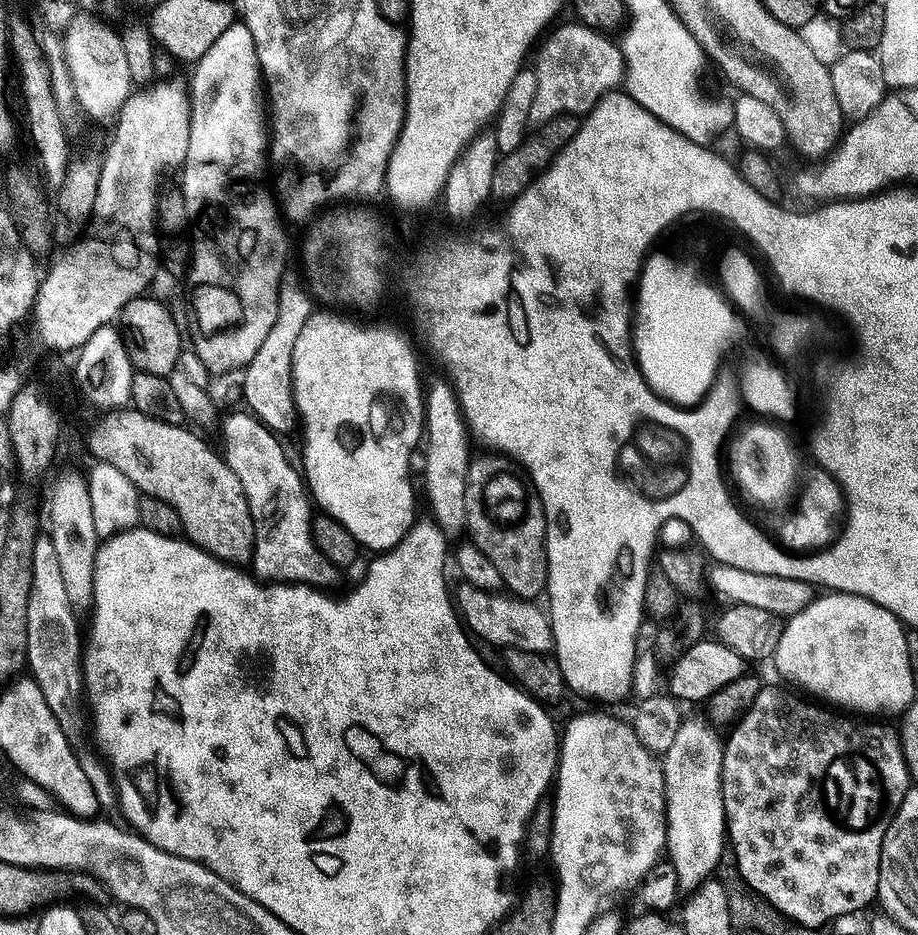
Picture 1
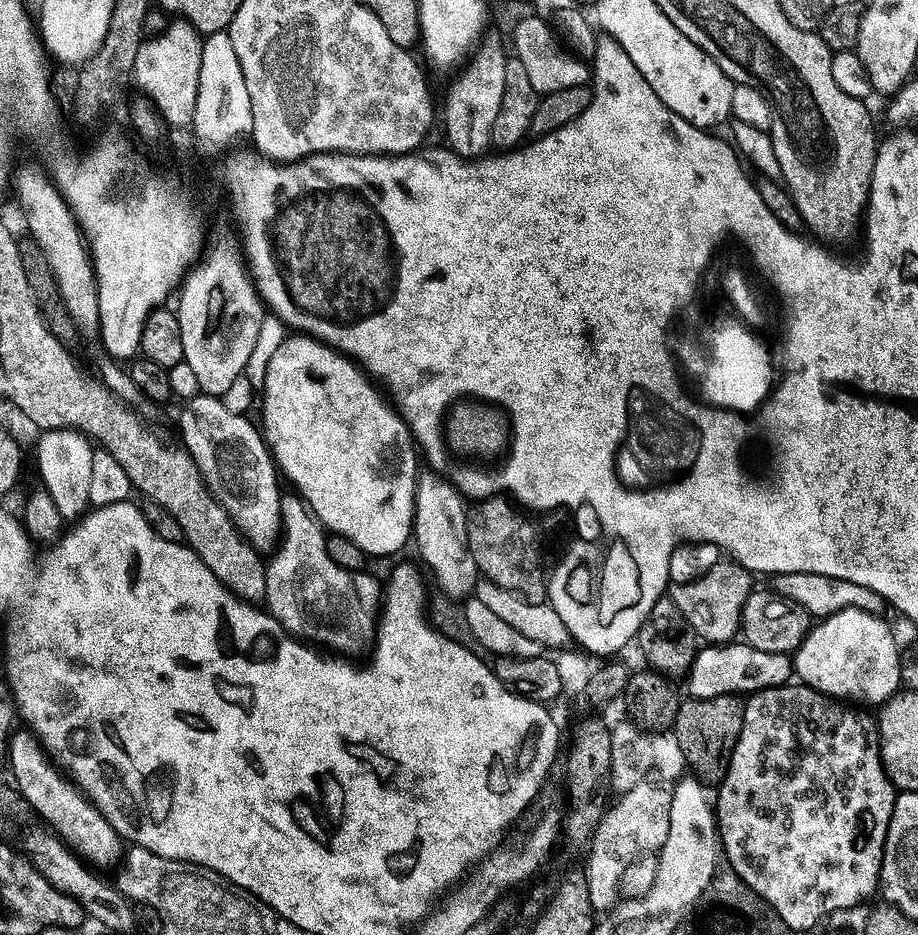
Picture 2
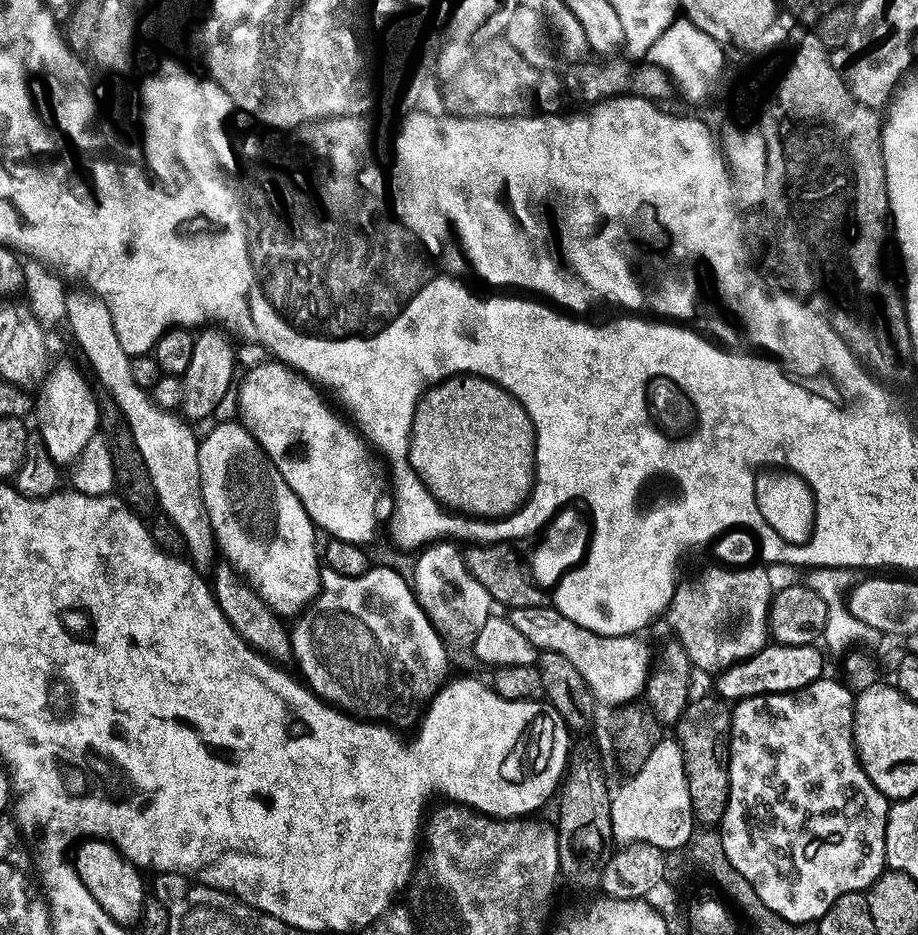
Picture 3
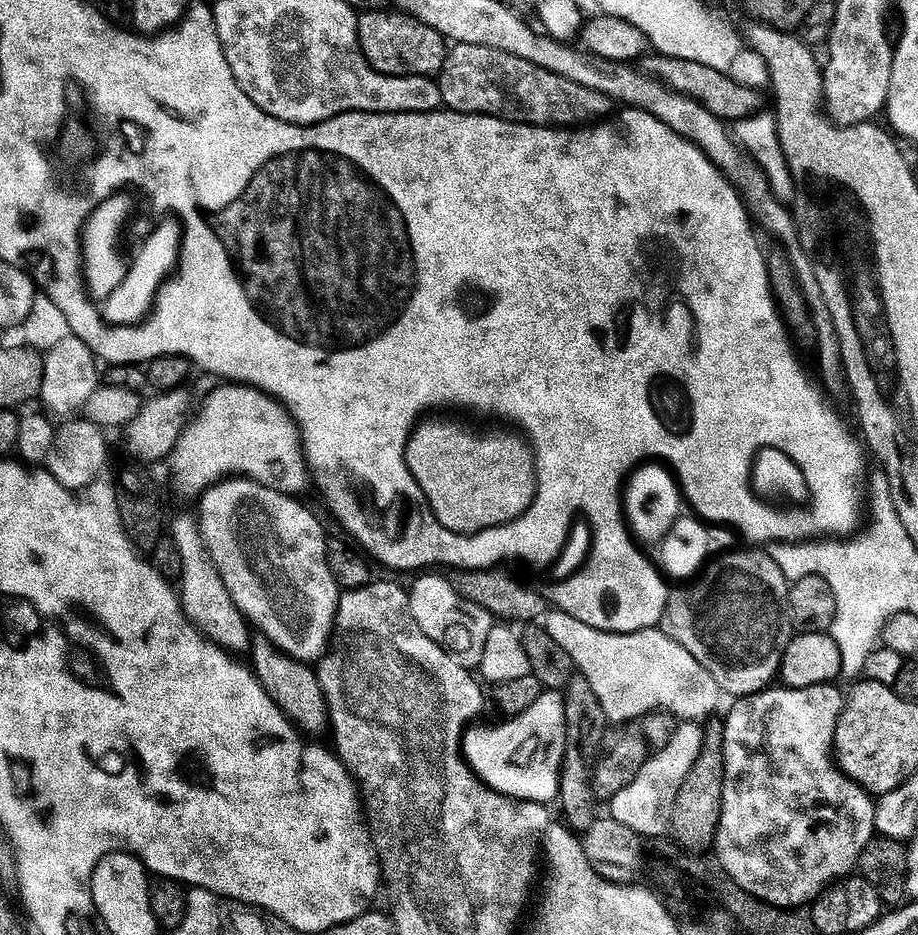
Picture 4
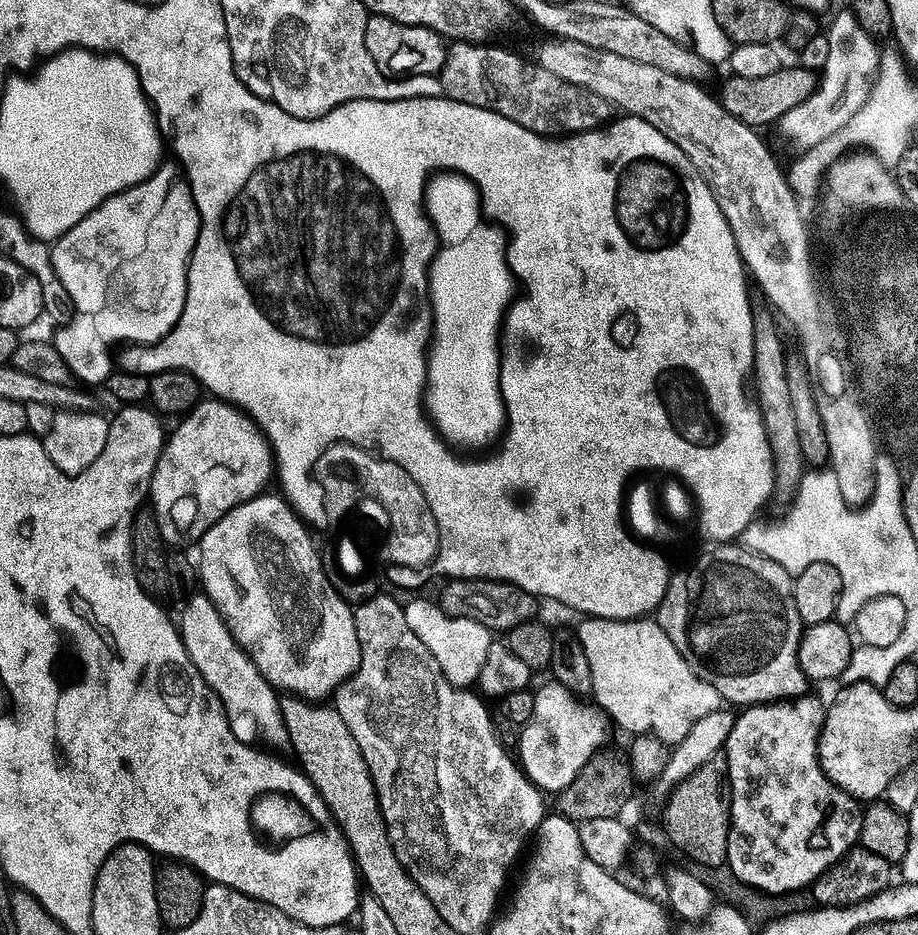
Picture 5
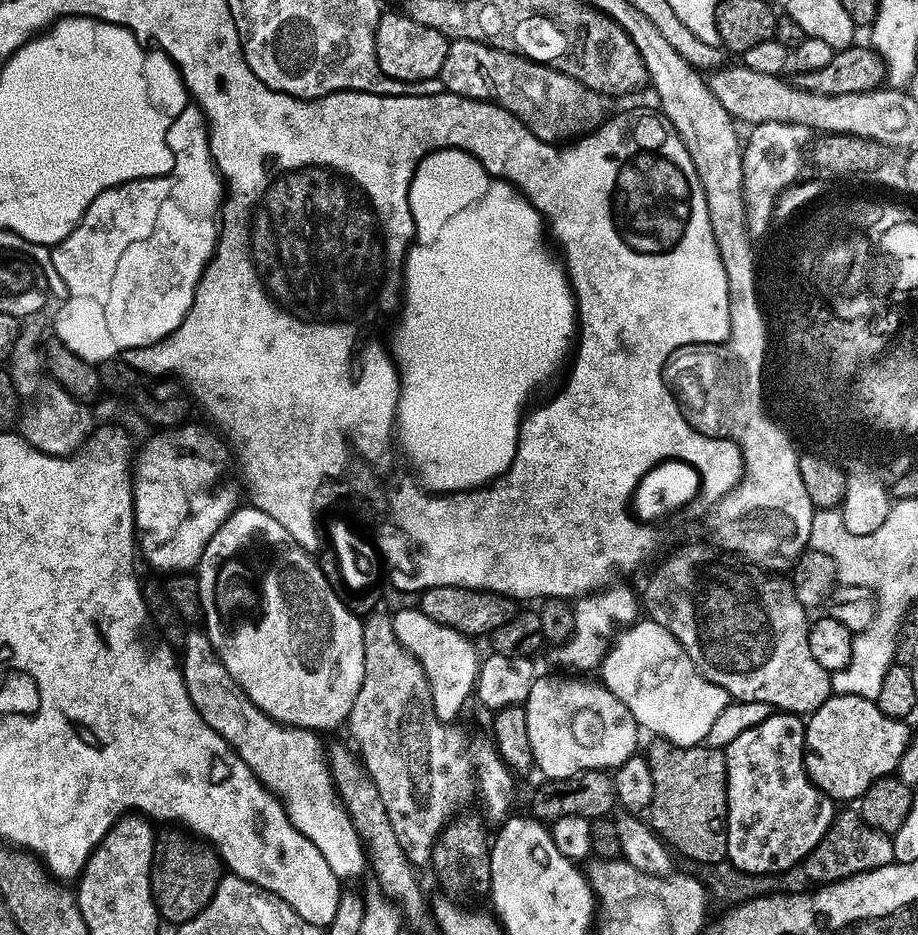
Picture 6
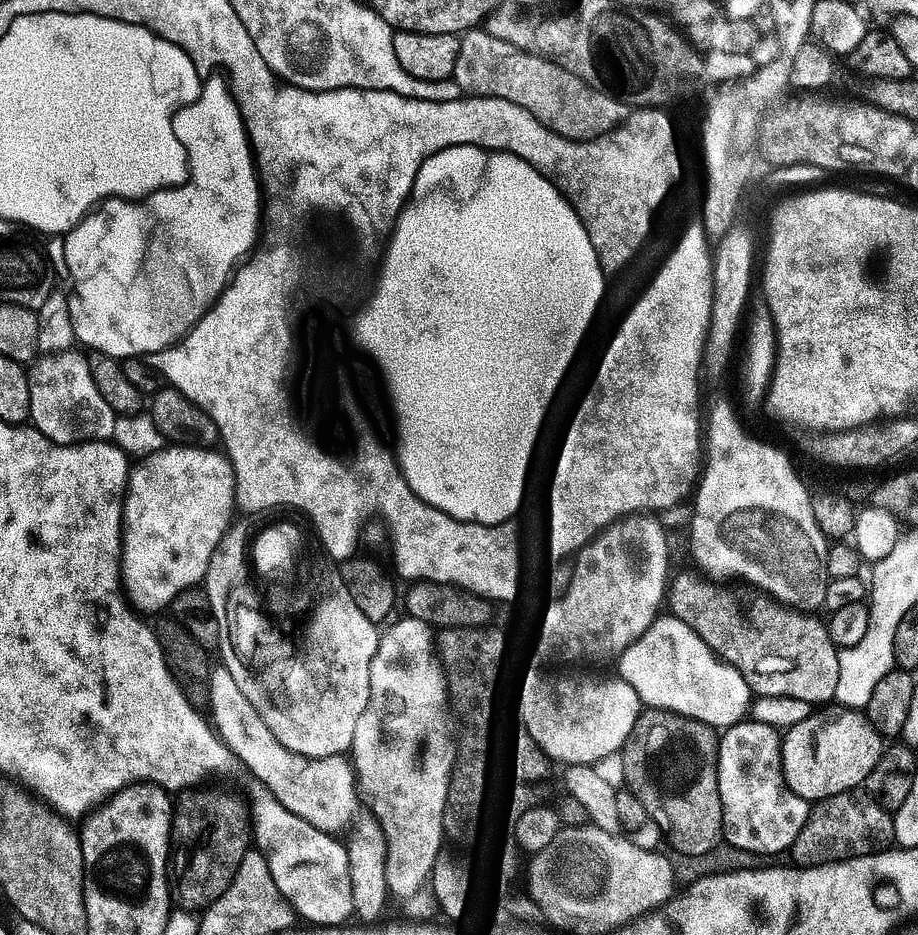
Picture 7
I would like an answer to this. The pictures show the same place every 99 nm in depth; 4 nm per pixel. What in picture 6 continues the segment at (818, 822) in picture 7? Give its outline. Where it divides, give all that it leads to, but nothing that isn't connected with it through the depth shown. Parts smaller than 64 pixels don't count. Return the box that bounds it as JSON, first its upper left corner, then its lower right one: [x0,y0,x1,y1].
[803,811,895,886]

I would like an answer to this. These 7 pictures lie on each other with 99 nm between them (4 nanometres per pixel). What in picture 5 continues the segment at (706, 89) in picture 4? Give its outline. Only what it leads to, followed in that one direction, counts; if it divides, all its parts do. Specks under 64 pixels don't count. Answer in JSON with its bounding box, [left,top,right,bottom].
[720,66,819,130]

